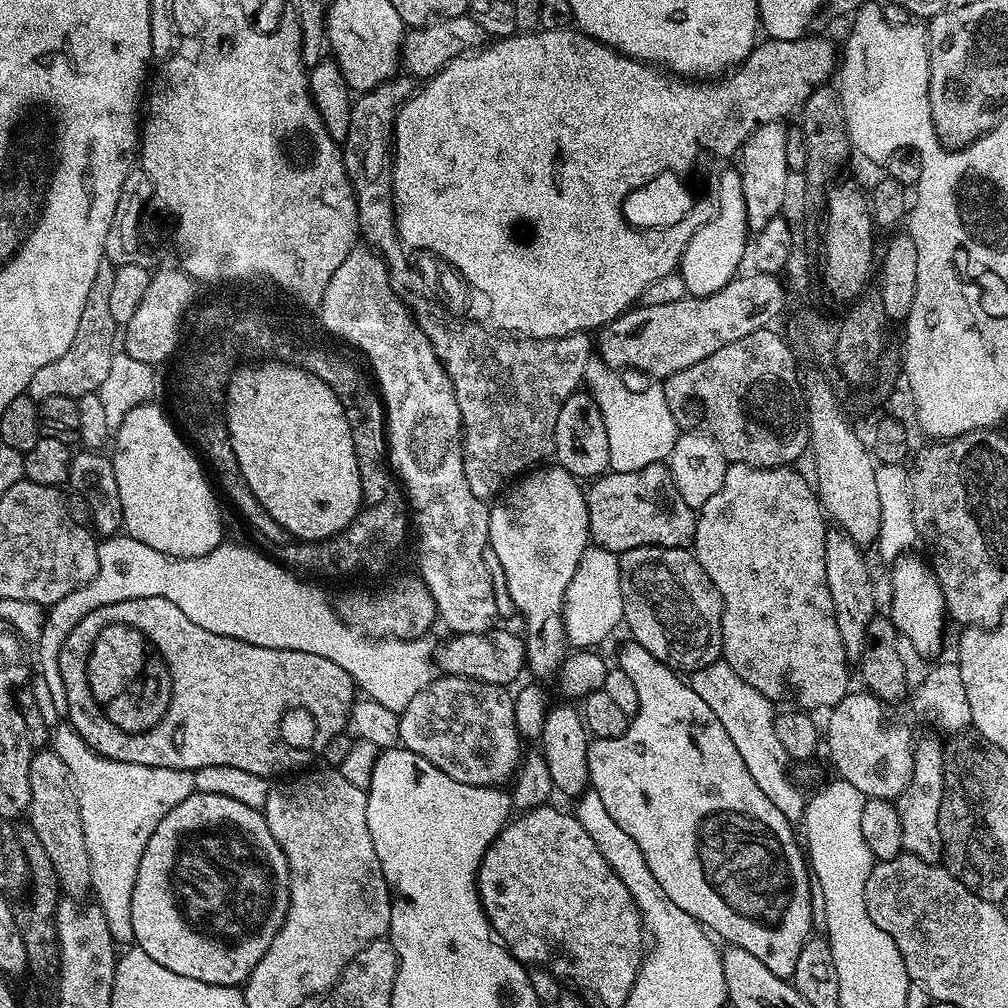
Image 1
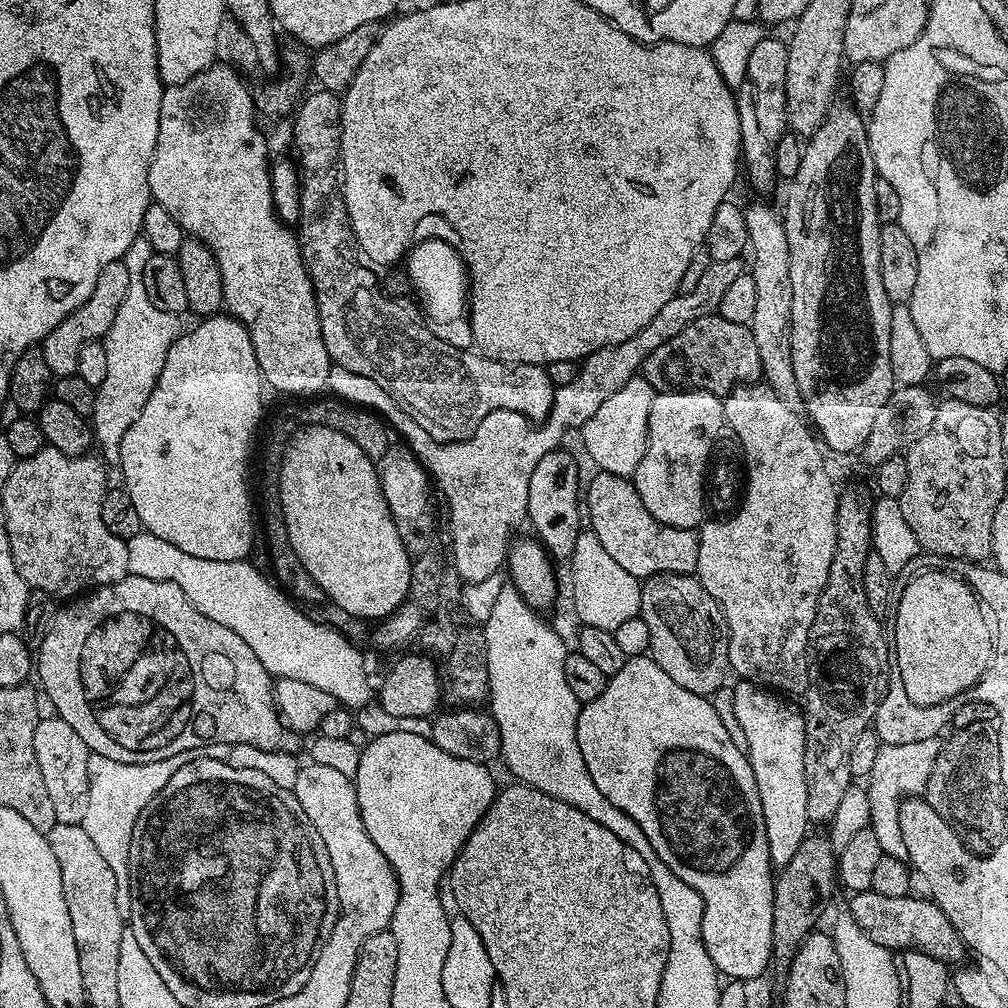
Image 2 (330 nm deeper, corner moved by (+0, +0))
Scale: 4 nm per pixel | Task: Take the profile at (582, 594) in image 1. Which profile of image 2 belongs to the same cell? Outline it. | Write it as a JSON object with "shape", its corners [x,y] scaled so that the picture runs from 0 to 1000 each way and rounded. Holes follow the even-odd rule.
{"shape":[[[576,526],[569,540],[567,563],[567,599],[578,622],[593,621],[593,625],[610,627],[619,617],[634,612],[637,589],[636,576],[609,558],[609,553],[593,538],[593,530]]]}

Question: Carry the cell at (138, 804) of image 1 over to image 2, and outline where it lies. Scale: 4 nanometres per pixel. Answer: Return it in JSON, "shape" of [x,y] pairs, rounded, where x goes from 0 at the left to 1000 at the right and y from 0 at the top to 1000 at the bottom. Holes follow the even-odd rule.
{"shape":[[[194,742],[193,744],[185,744],[173,752],[161,752],[161,756],[126,758],[125,756],[113,756],[113,752],[101,752],[101,748],[96,746],[90,747],[88,752],[88,792],[86,793],[86,805],[82,821],[89,829],[90,834],[93,835],[93,838],[97,839],[98,846],[105,851],[105,855],[109,857],[109,862],[119,875],[126,874],[127,871],[129,835],[133,827],[133,819],[137,815],[141,804],[145,804],[145,800],[155,791],[157,784],[161,784],[161,780],[165,780],[165,776],[169,776],[169,772],[173,772],[173,768],[177,768],[177,764],[181,760],[185,760],[185,756],[205,754],[207,750],[206,742]]]}

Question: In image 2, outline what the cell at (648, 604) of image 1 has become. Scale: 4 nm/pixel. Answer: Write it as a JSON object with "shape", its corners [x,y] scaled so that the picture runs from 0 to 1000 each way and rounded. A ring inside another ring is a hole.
{"shape":[[[653,569],[644,571],[635,580],[637,597],[635,598],[634,612],[639,614],[645,625],[645,650],[673,681],[685,685],[688,688],[702,692],[713,683],[719,682],[718,670],[723,670],[722,662],[722,622],[718,606],[714,599],[700,589],[689,570]]]}

